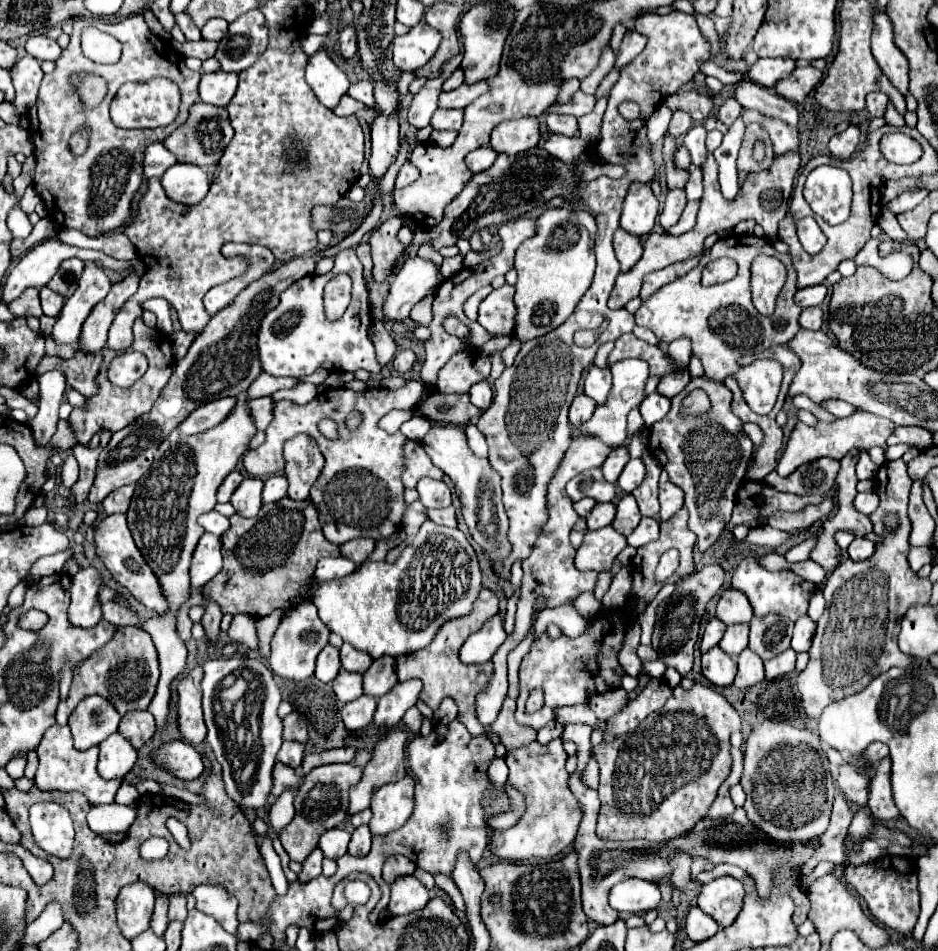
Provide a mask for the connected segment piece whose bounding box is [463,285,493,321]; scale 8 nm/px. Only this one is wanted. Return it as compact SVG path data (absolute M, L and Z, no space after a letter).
M491 285L485 286L477 290L468 300L464 303L465 315L471 320L477 320L478 307L482 300L492 292L493 288Z

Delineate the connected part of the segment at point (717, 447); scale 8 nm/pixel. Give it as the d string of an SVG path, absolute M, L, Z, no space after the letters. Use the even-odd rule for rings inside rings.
M704 376L694 378L694 382L690 382L690 390L682 390L682 394L674 396L672 408L670 400L658 392L646 396L640 404L644 424L652 426L656 422L650 428L650 442L648 442L650 452L656 458L660 458L660 462L664 460L664 468L670 474L670 482L674 482L686 492L684 506L690 512L688 526L698 538L696 546L700 552L706 552L726 528L736 504L736 492L740 488L740 482L746 474L754 450L750 438L742 432L742 420L732 414L730 404L732 392L724 384ZM696 388L708 394L712 410L708 410L704 416L698 416L696 420L688 420L686 416L680 414L680 406L682 400Z

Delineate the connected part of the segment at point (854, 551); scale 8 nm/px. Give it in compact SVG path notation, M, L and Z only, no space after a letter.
M854 538L852 544L848 546L848 556L852 560L866 560L874 554L874 548L876 548L874 542L870 542L866 538Z

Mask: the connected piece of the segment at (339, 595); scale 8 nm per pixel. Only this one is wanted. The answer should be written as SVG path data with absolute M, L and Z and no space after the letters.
M426 520L394 564L370 562L346 578L324 582L312 602L322 622L372 658L426 648L450 620L468 616L482 590L476 552L460 530Z

